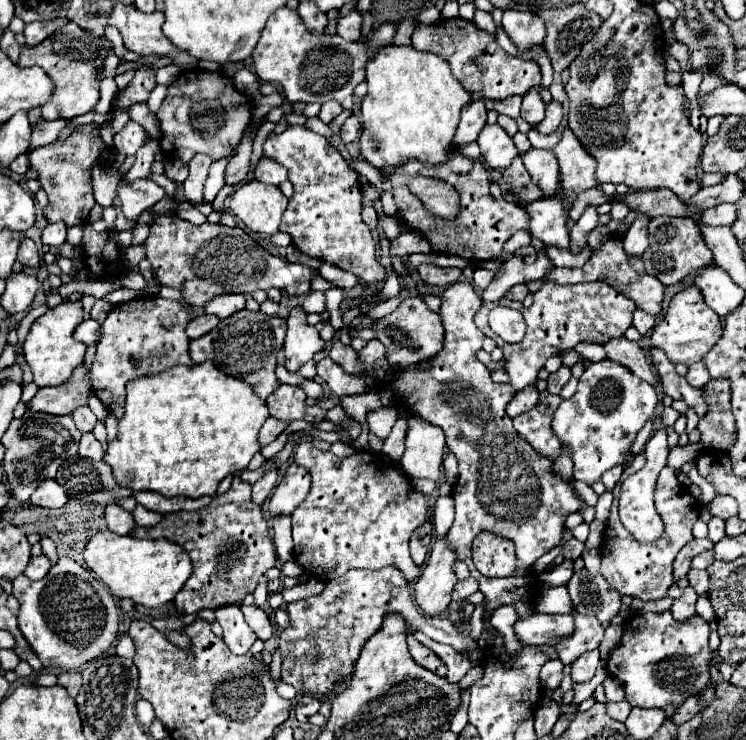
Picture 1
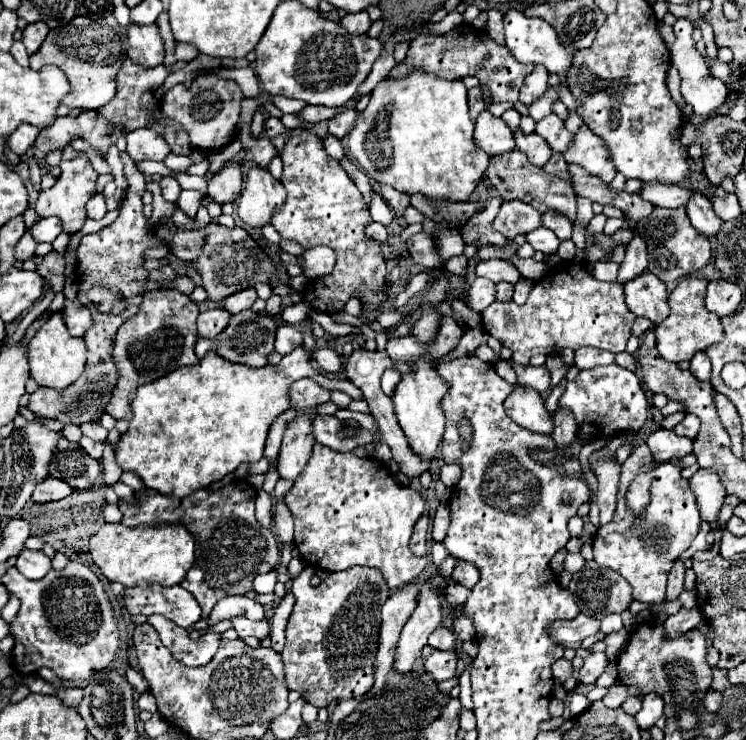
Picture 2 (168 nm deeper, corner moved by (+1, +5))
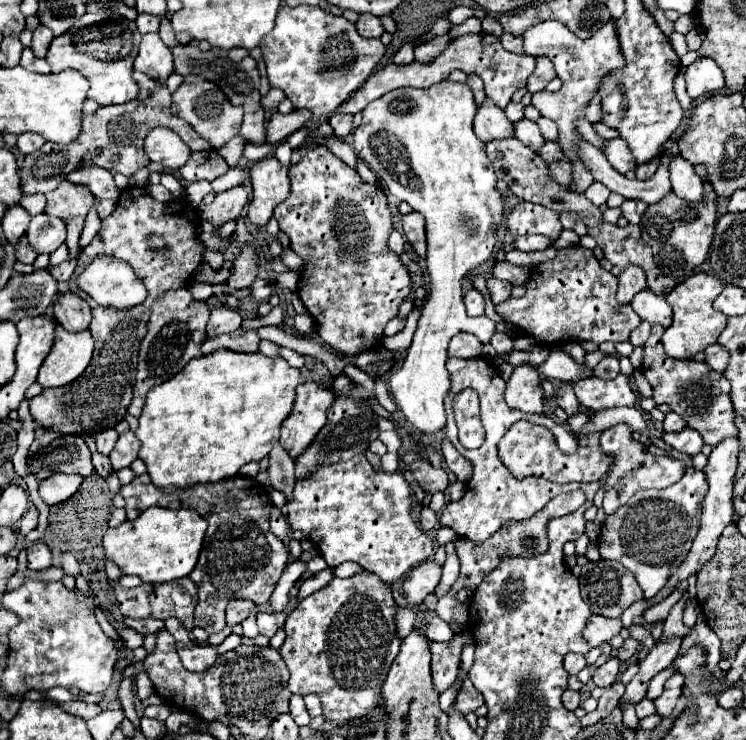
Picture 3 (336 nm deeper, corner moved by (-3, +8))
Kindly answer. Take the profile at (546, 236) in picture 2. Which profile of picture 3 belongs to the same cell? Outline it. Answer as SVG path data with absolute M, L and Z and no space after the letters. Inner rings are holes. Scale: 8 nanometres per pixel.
M523 235L523 237L517 237L513 241L513 247L517 251L525 251L525 253L531 253L531 251L543 251L547 247L551 247L553 243L549 239L543 239L543 235Z

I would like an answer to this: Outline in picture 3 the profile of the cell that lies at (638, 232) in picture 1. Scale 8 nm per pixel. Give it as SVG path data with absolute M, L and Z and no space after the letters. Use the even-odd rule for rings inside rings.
M627 267L627 271L623 271L619 275L619 289L617 289L617 301L621 305L629 305L631 299L643 291L647 287L647 281L645 281L645 273L643 269L639 267Z

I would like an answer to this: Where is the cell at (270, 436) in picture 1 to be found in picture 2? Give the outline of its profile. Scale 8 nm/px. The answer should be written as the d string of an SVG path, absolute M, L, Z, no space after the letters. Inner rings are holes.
M287 410L287 412L283 412L283 414L271 424L269 436L267 436L267 444L265 444L265 456L267 456L267 460L269 460L271 464L275 464L275 458L277 458L277 454L279 454L279 446L281 446L283 432L285 432L287 424L289 424L291 420L295 420L295 416L297 416L295 410Z

